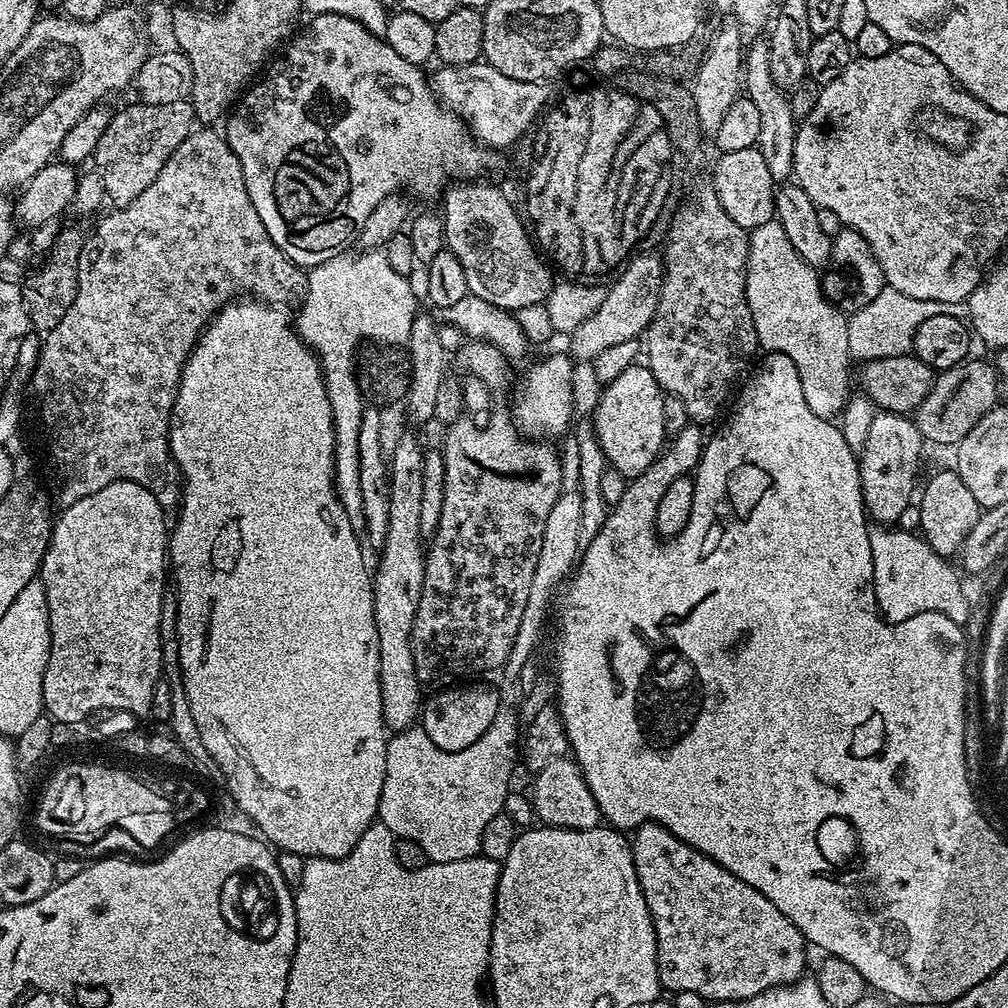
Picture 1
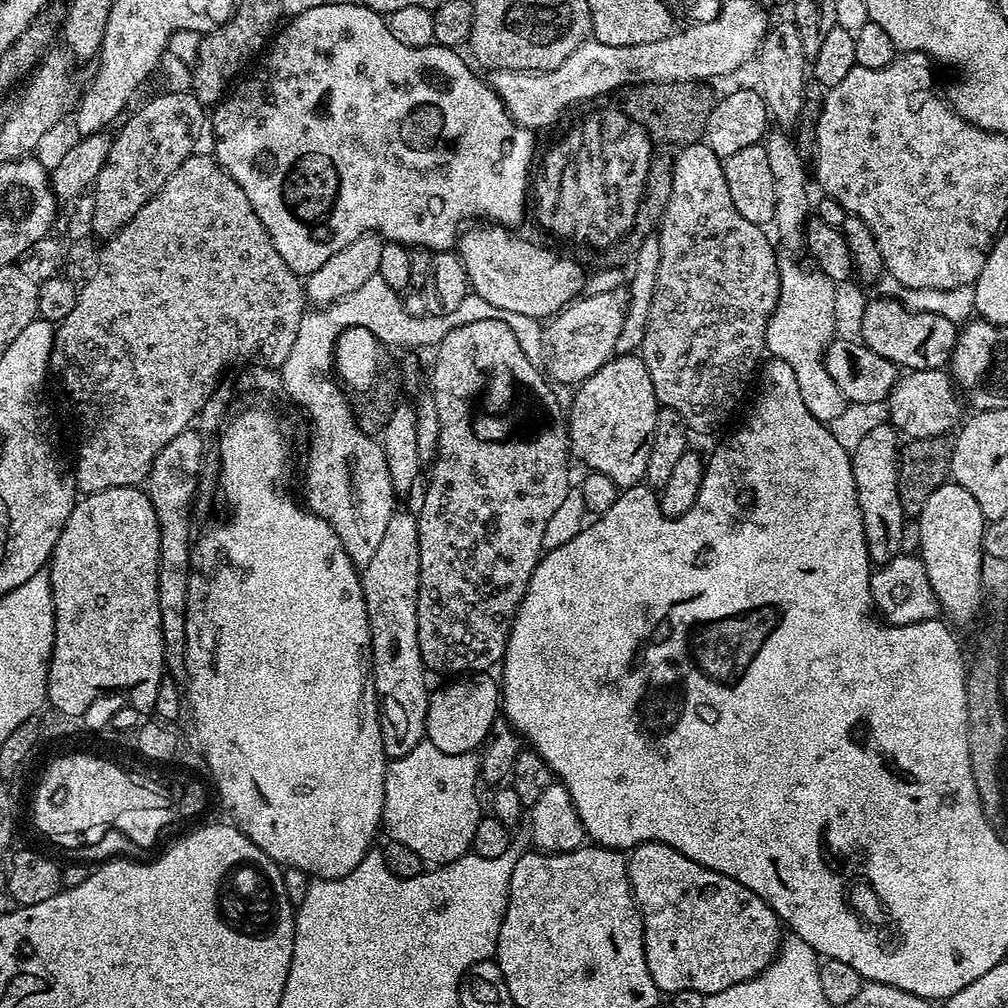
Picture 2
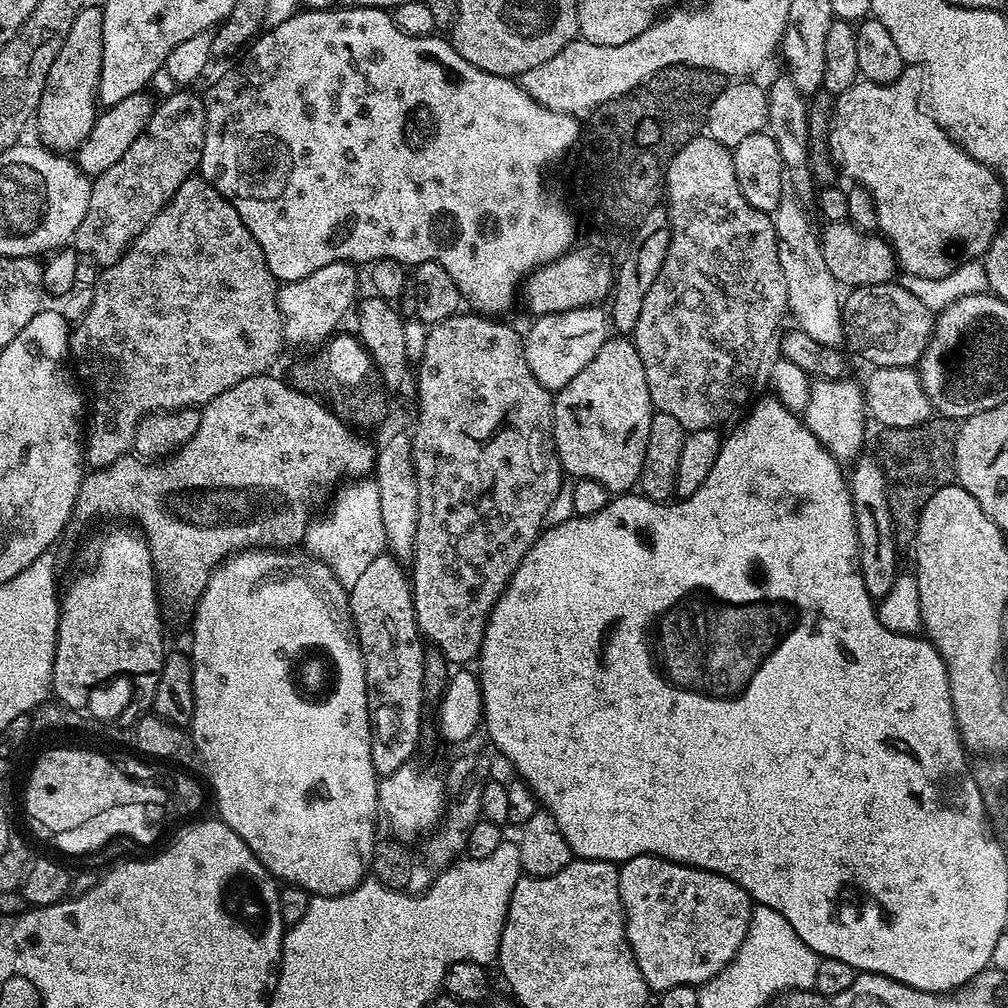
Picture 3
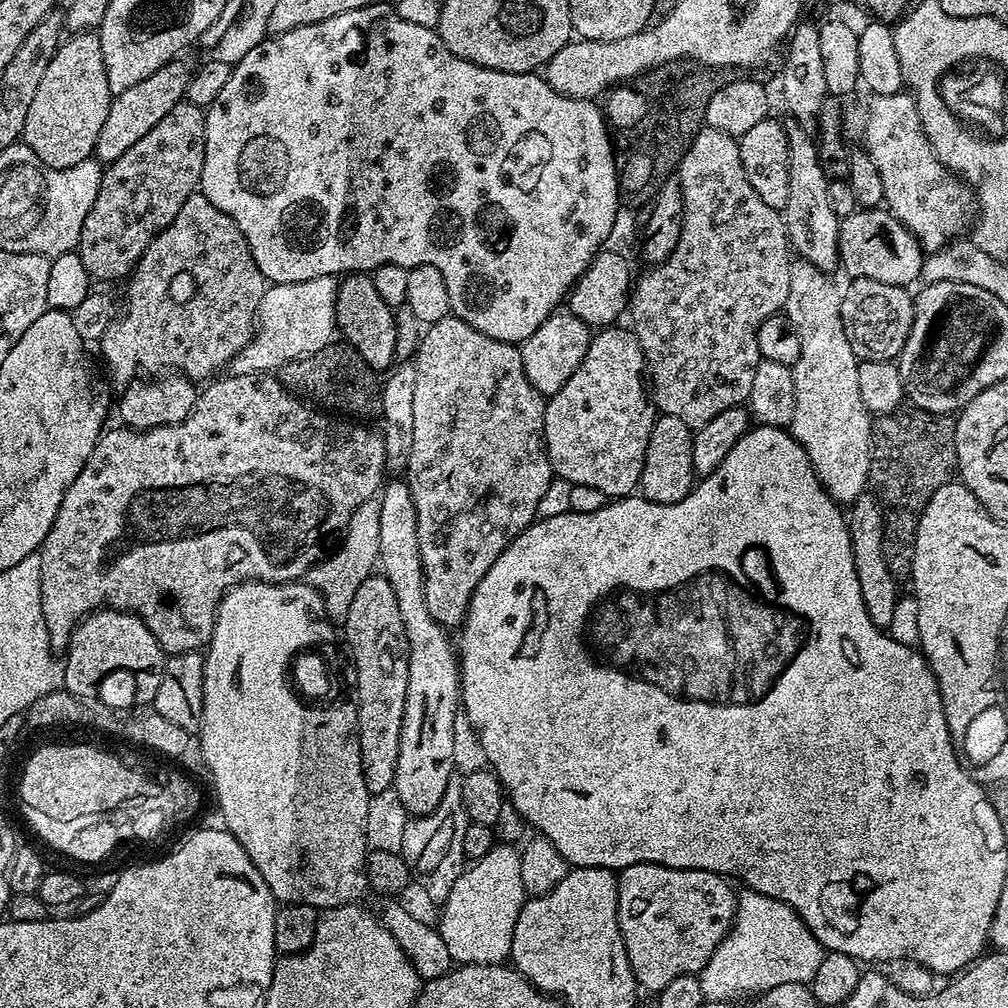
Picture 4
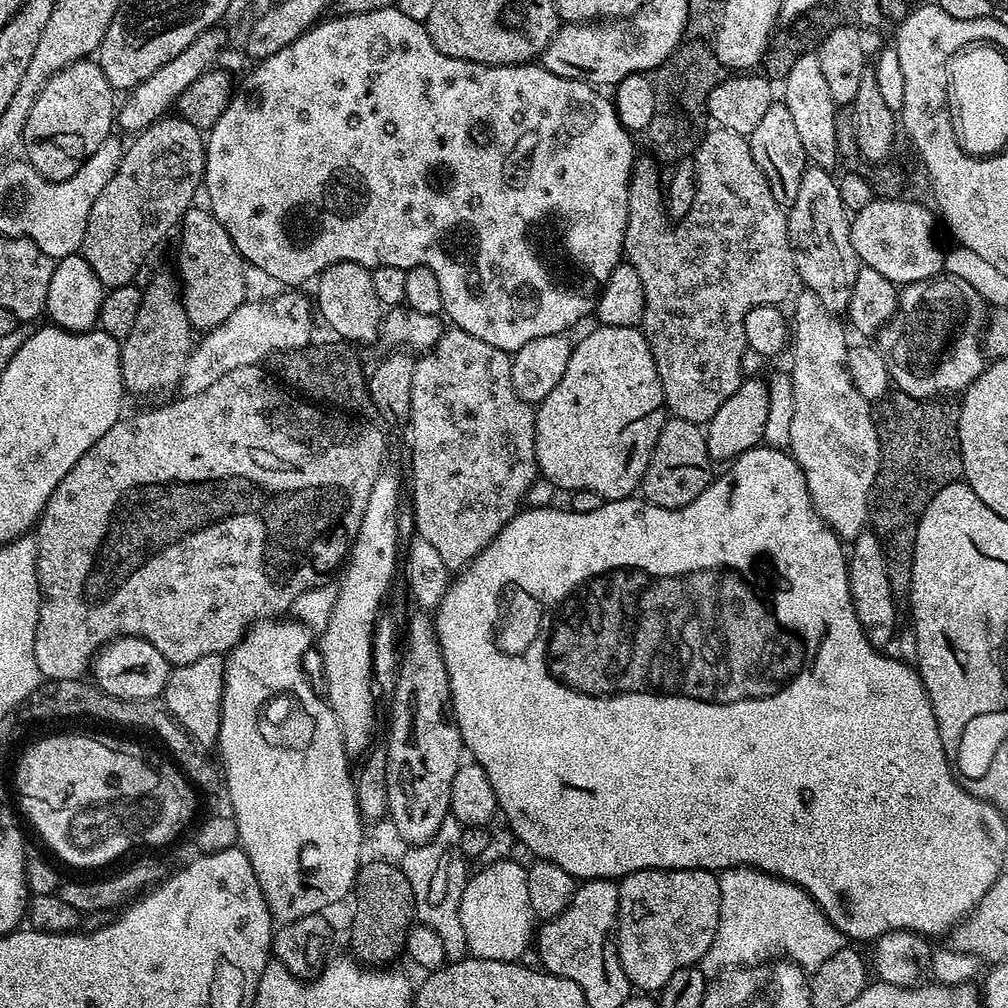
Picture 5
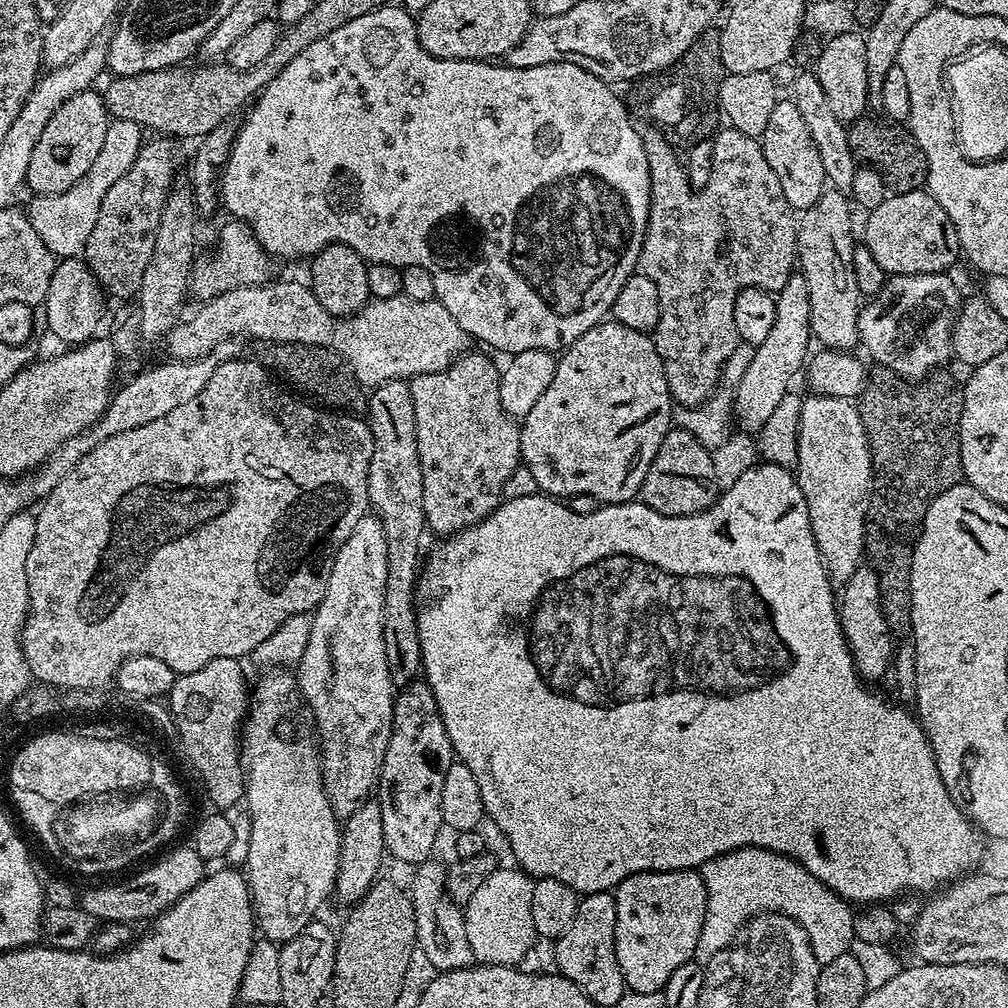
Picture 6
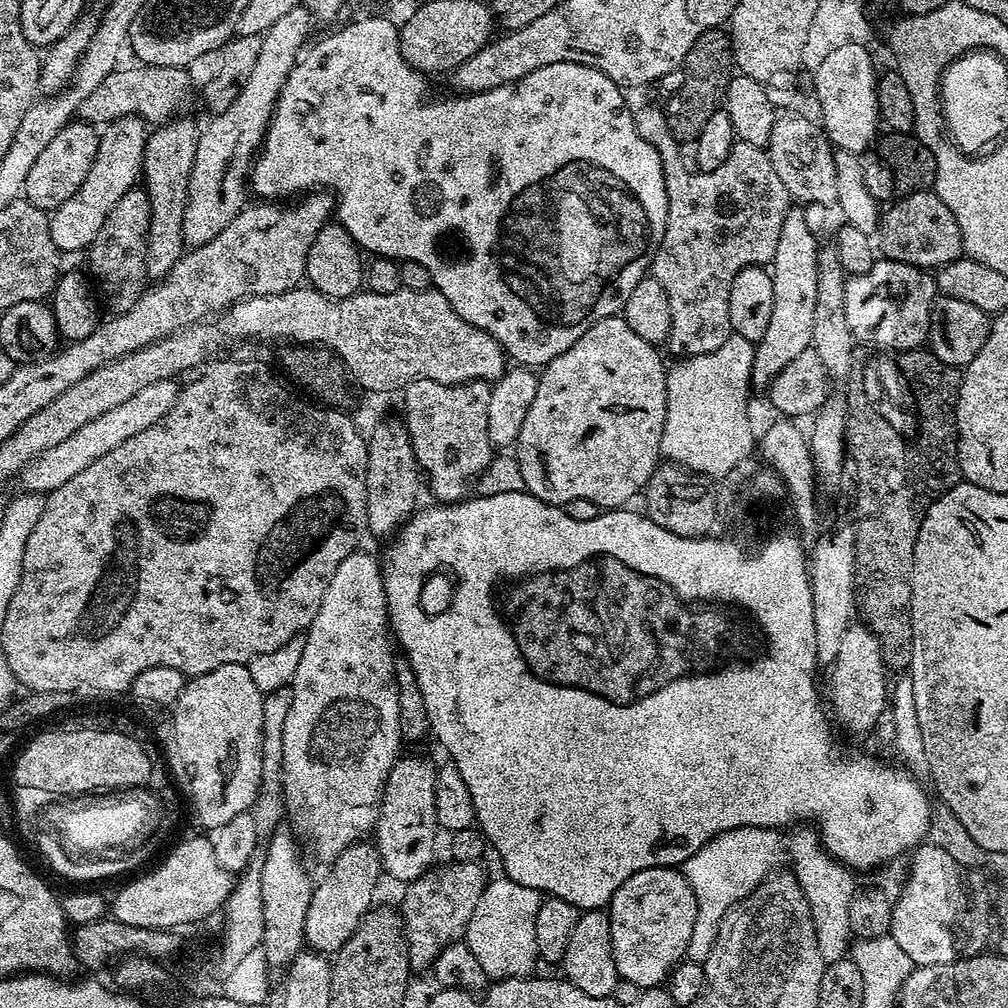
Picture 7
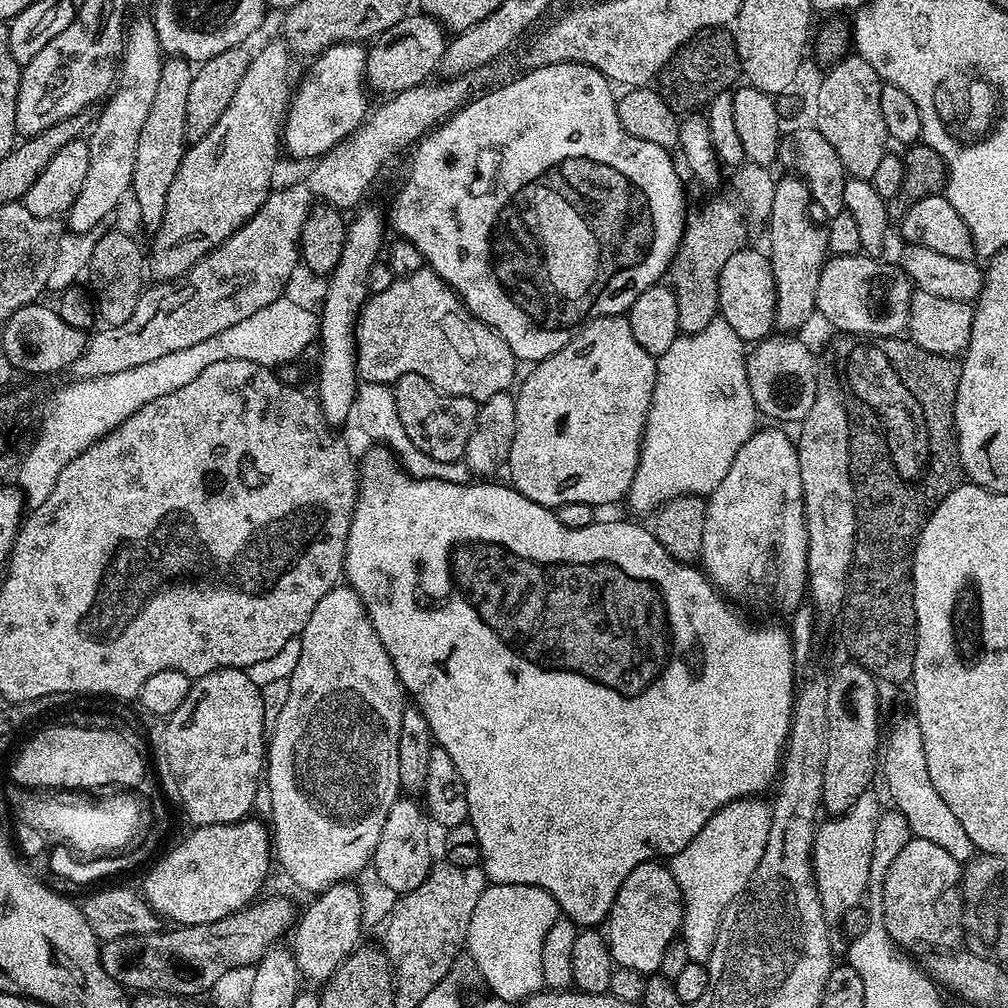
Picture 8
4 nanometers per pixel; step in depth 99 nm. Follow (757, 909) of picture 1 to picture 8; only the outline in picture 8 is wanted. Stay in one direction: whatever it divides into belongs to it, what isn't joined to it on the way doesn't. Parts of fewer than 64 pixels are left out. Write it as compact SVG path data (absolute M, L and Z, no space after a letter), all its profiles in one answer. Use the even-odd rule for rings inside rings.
M649 862L630 870L630 878L622 882L606 921L606 939L613 961L621 968L643 974L661 971L660 963L672 939L681 935L684 923L684 899L678 890L673 869L663 868L660 864L663 863Z

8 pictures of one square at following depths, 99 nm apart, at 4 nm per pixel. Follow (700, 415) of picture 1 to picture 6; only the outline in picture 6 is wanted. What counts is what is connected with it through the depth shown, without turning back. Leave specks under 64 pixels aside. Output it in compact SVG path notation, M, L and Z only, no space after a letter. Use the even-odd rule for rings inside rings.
M728 126L716 144L710 182L699 190L693 189L686 173L678 168L681 157L659 127L645 127L640 137L646 150L646 166L650 168L650 214L638 268L646 278L650 278L650 282L654 282L654 286L658 286L658 326L654 329L654 339L658 358L662 358L666 386L681 409L695 408L717 391L724 365L736 349L734 302L738 294L747 288L778 293L794 274L798 264L798 216L790 202L786 202L778 174L770 170L763 143L757 137L747 136Z

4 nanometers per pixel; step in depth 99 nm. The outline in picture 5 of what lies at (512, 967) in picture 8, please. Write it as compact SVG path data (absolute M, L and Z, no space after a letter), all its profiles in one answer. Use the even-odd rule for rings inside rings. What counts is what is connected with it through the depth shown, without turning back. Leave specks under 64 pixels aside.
M505 858L495 860L492 864L485 864L479 869L481 872L473 871L468 877L468 885L462 890L462 902L460 903L460 921L462 922L462 930L466 934L466 942L468 943L469 953L473 957L482 960L510 960L513 962L519 961L520 956L524 951L529 951L530 945L534 940L534 917L532 915L532 907L530 906L530 894L526 894L526 878L528 877L528 868L525 865L520 865L516 858Z

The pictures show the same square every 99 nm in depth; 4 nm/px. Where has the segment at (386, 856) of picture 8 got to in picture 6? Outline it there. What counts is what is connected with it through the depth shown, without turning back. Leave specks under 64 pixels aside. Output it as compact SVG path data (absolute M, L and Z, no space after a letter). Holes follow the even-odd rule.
M417 678L392 702L392 729L380 767L378 799L382 810L382 834L389 857L419 866L433 859L432 847L445 827L442 818L442 782L454 762L450 734L442 722L438 702L430 686Z

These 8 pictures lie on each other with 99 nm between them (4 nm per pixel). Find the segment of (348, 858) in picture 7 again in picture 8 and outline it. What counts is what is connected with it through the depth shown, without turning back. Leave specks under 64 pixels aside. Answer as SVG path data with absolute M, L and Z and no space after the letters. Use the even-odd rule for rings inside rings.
M352 882L330 886L313 900L316 901L305 912L303 909L299 913L290 936L290 947L305 981L327 982L336 973L340 963L361 943L362 902L357 885Z

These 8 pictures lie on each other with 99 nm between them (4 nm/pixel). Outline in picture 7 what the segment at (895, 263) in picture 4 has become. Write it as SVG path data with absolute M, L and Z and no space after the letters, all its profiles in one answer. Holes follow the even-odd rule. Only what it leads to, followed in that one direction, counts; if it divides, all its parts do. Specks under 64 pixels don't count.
M935 191L915 192L909 196L901 195L889 208L892 209L889 212L887 209L881 215L878 229L878 248L887 259L906 262L921 270L939 270L964 256L962 230L958 226L958 218L950 214L950 206L946 206L946 202L942 202L942 198L938 198Z

